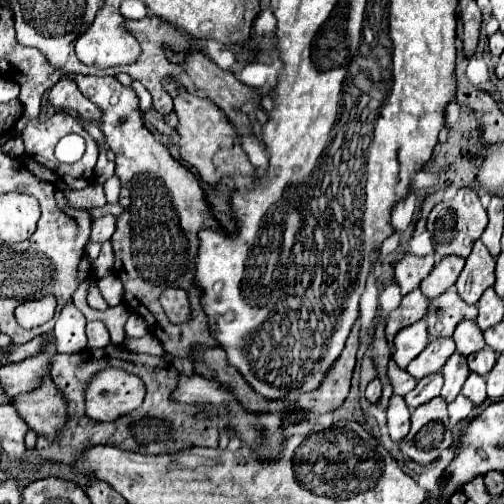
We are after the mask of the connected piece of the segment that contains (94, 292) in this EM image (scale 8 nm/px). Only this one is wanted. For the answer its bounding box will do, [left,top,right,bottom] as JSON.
[87,281,108,311]

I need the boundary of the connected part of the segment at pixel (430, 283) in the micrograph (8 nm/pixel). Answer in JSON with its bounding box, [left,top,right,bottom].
[420,257,464,299]

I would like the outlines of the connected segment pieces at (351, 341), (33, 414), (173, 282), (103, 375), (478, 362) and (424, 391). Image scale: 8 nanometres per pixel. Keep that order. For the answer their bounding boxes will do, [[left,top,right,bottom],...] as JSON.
[[300,321,360,423],[14,377,66,441],[76,77,220,357],[84,367,144,421],[468,347,496,375],[404,375,442,411]]

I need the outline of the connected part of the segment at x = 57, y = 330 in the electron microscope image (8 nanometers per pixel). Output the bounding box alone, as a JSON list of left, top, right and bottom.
[54,305,86,353]

